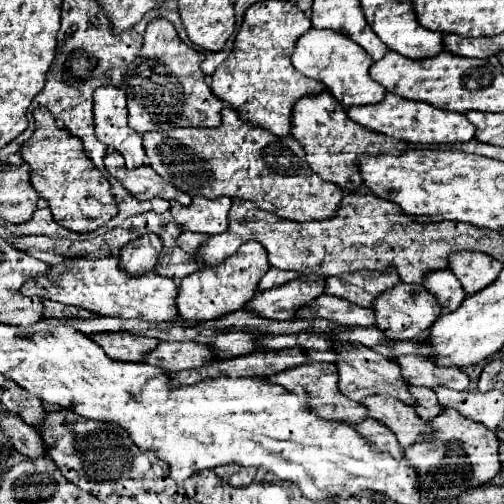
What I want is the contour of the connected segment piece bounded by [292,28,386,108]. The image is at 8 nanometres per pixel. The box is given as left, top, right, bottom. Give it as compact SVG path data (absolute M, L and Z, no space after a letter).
M310 28L304 36L298 38L292 54L292 66L302 72L308 78L314 78L322 82L330 94L344 106L360 106L360 104L374 104L380 102L386 94L386 90L374 82L368 74L368 68L372 66L372 58L368 52L364 52L356 42L352 42L346 34L334 32L334 30L318 30Z

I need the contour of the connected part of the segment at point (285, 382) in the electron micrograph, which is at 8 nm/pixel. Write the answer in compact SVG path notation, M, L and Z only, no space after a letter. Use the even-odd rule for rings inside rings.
M310 358L304 360L304 364L284 370L282 374L272 374L266 378L266 382L270 384L278 384L282 388L286 388L288 392L294 392L294 386L302 386L308 392L308 406L324 420L338 420L338 422L346 422L346 424L360 424L364 420L364 410L360 404L344 398L344 394L340 394L336 382L338 382L338 374L336 374L336 366L330 362L312 362Z

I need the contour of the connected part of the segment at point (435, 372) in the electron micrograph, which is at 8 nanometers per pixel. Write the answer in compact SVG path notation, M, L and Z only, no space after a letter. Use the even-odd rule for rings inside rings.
M396 356L392 360L398 362L402 378L412 386L426 386L426 388L446 386L452 390L466 390L470 384L470 378L464 372L460 372L458 368L438 366L432 358Z

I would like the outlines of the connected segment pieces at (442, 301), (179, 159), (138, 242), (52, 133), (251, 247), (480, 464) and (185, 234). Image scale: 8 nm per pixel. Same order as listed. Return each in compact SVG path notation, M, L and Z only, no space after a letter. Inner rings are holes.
M450 270L428 272L422 286L436 298L442 308L442 314L454 312L466 298L464 290L460 290L460 282L456 282L456 276Z
M226 106L222 110L222 126L218 128L170 128L166 132L162 130L148 132L144 134L144 150L154 172L160 174L172 186L176 186L178 190L190 196L198 194L206 198L228 196L250 200L260 210L268 210L282 220L292 222L324 220L336 212L336 206L340 206L340 200L344 196L336 184L324 182L318 174L310 170L310 166L306 164L306 152L302 150L302 146L298 146L298 142L292 136L278 138L264 128L242 122L232 106Z
M144 234L120 250L120 266L128 274L150 272L160 256L160 250L162 240L156 234Z
M46 108L34 110L34 124L36 130L32 138L24 142L20 150L24 162L32 168L32 186L48 202L56 224L78 234L98 230L118 212L110 192L110 182L86 156L80 138L64 128L58 128L54 116Z
M246 242L238 248L236 254L226 258L222 264L204 266L196 270L188 278L182 278L178 286L176 306L178 306L180 318L194 320L194 322L206 322L206 320L214 320L224 314L242 310L248 304L248 300L256 294L258 282L266 274L268 268L270 264L268 264L266 250L258 242Z
M444 408L428 422L428 426L432 430L430 436L424 436L420 442L404 448L404 462L418 474L418 478L422 478L420 486L428 488L434 494L434 500L440 502L440 498L454 498L476 488L476 484L486 484L498 476L502 466L498 458L500 440L484 424L462 416L458 410ZM428 476L434 480L428 480Z
M182 230L180 232L180 236L178 236L178 246L182 248L182 250L186 250L188 254L196 254L196 250L198 250L198 246L202 244L202 240L204 240L204 236L200 238L200 234L192 234L190 230Z

